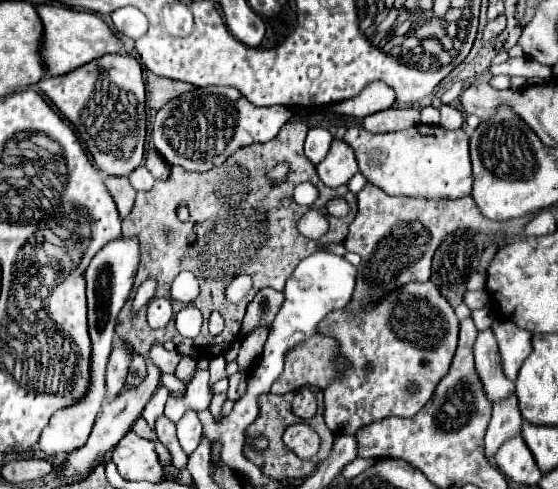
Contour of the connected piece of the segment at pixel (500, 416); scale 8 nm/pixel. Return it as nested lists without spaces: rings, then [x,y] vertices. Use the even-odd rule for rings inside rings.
[[[515,395],[505,399],[503,403],[497,403],[493,407],[493,417],[485,433],[485,455],[493,457],[507,439],[519,435],[521,425],[523,425],[523,417],[519,413]]]

